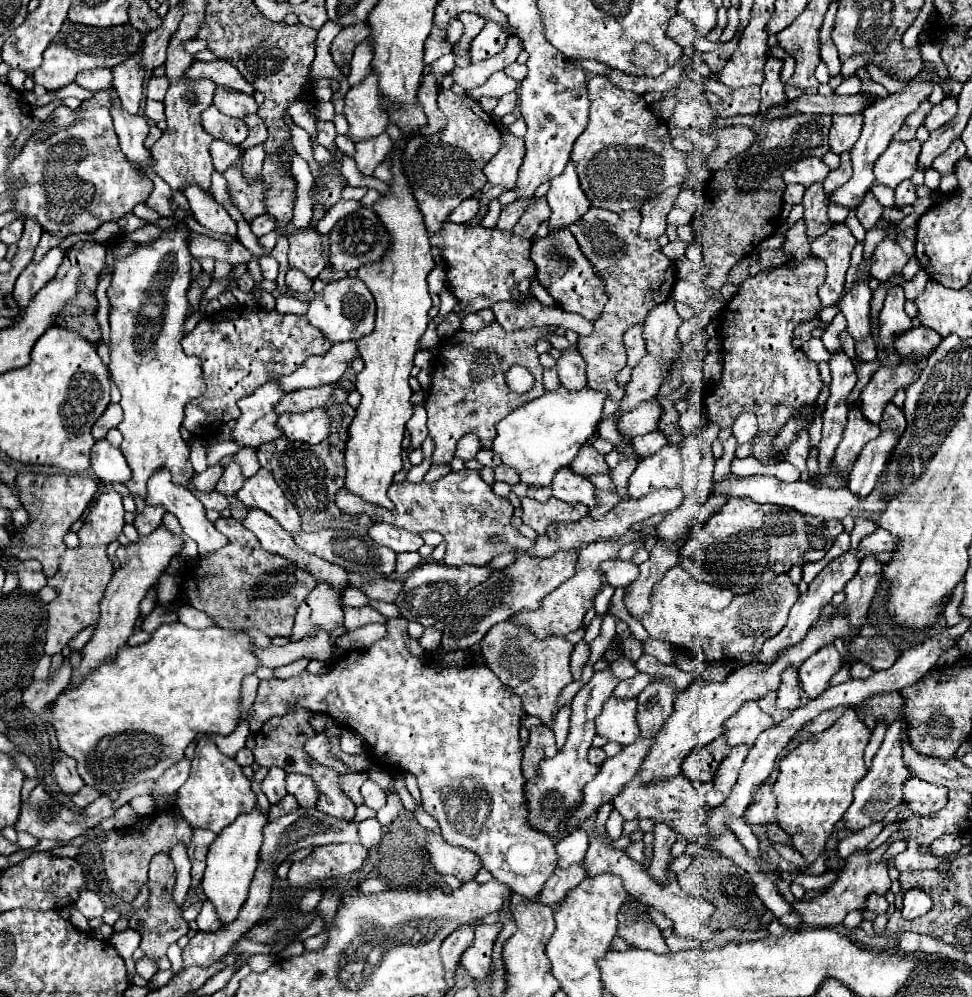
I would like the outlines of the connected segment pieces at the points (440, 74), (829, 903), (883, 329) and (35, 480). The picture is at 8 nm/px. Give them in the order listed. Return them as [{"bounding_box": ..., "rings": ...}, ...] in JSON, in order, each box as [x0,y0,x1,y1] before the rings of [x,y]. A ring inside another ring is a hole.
[{"bounding_box":[430,54,454,80],"rings":[[[444,54],[444,56],[438,58],[436,62],[432,62],[430,74],[432,74],[436,80],[442,80],[448,72],[452,72],[452,68],[454,68],[454,54]]]},{"bounding_box":[794,848,890,928],"rings":[[[864,848],[864,850],[856,850],[852,852],[844,862],[844,868],[838,872],[838,880],[826,890],[826,894],[814,898],[814,900],[808,900],[808,902],[796,902],[794,904],[794,910],[800,912],[800,918],[808,924],[808,926],[814,926],[814,928],[824,928],[824,926],[836,926],[840,924],[846,914],[850,910],[856,910],[856,908],[864,908],[864,900],[868,894],[876,892],[876,894],[886,894],[886,890],[890,890],[890,876],[888,876],[888,866],[886,866],[886,860],[880,860],[880,862],[870,862],[870,854],[872,850]]]},{"bounding_box":[880,286,912,364],"rings":[[[892,286],[886,294],[884,306],[880,310],[880,342],[882,342],[884,348],[888,348],[888,352],[892,356],[884,358],[882,364],[898,364],[900,362],[900,356],[896,354],[896,350],[892,346],[894,336],[912,328],[912,320],[904,312],[904,302],[906,302],[904,288],[902,286]]]},{"bounding_box":[4,472,98,578],"rings":[[[28,472],[28,474],[16,476],[16,488],[18,488],[24,508],[28,508],[32,522],[26,530],[12,534],[12,546],[4,550],[4,554],[20,558],[20,560],[36,558],[40,560],[46,578],[52,578],[52,574],[56,574],[60,566],[60,556],[66,550],[64,534],[76,520],[80,520],[88,502],[94,498],[98,484],[88,474],[48,474],[44,476],[44,474]]]}]

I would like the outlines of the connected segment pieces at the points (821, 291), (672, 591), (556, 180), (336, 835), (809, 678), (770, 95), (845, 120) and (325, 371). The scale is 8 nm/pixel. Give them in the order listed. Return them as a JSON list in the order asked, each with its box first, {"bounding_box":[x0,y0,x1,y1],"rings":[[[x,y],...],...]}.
[{"bounding_box":[812,224,856,306],"rings":[[[846,224],[832,226],[826,234],[822,234],[812,242],[812,254],[822,258],[828,268],[826,282],[818,288],[818,296],[824,306],[834,306],[840,300],[844,274],[850,266],[850,252],[854,244],[856,238],[852,236]]]},{"bounding_box":[642,566,800,662],"rings":[[[680,566],[668,570],[650,596],[652,610],[642,618],[642,626],[648,630],[650,638],[668,640],[674,646],[696,650],[704,662],[728,660],[744,650],[758,652],[768,638],[786,626],[788,612],[800,596],[798,586],[792,584],[786,574],[780,574],[770,584],[750,594],[736,596],[726,610],[712,612],[708,608],[700,608],[700,598],[694,594],[694,582],[696,578]]]},{"bounding_box":[546,162,590,230],"rings":[[[570,162],[560,176],[554,176],[550,180],[550,190],[546,194],[546,200],[552,208],[548,220],[550,230],[576,222],[584,214],[584,210],[590,208],[588,196],[584,194],[584,190],[580,190],[576,162]]]},{"bounding_box":[260,808,360,864],"rings":[[[296,808],[290,814],[284,814],[278,820],[272,820],[266,824],[264,828],[264,844],[260,848],[260,858],[270,860],[270,862],[278,862],[282,864],[286,860],[286,856],[294,850],[300,848],[312,848],[312,846],[320,846],[320,844],[332,844],[332,842],[360,842],[358,836],[358,824],[356,820],[350,822],[340,822],[340,818],[328,818],[328,814],[322,814],[320,810],[312,808]]]},{"bounding_box":[800,646,842,700],"rings":[[[834,646],[820,648],[800,666],[800,682],[810,700],[818,698],[828,686],[832,676],[842,668],[842,656]]]},{"bounding_box":[760,58,788,112],"rings":[[[768,58],[766,66],[764,66],[764,82],[762,82],[762,104],[760,104],[760,112],[776,106],[776,104],[784,104],[788,98],[784,94],[784,86],[780,82],[780,72],[782,72],[784,62],[780,58]]]},{"bounding_box":[830,112,862,154],"rings":[[[862,112],[858,114],[836,114],[830,126],[830,150],[842,154],[856,144],[862,128]]]},{"bounding_box":[280,340,360,392],"rings":[[[346,340],[340,344],[334,344],[324,356],[308,358],[300,366],[300,370],[296,370],[288,376],[282,376],[280,386],[286,392],[292,392],[292,390],[300,390],[300,388],[318,388],[324,384],[336,384],[354,358],[360,358],[356,340]]]}]

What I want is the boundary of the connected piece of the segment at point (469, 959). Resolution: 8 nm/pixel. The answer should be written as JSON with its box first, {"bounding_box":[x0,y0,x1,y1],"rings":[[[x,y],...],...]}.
{"bounding_box":[460,922,500,980],"rings":[[[500,922],[488,926],[488,924],[478,924],[476,926],[476,936],[472,946],[462,954],[460,962],[468,970],[468,974],[474,980],[488,980],[490,968],[492,968],[492,946],[494,940],[500,932]]]}

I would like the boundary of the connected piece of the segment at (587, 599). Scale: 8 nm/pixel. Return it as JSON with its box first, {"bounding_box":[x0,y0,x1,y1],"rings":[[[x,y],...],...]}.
{"bounding_box":[510,540,620,638],"rings":[[[600,540],[600,542],[592,542],[592,544],[584,546],[580,550],[580,562],[576,566],[576,574],[572,578],[568,578],[564,584],[560,584],[556,590],[552,590],[542,600],[540,608],[524,610],[524,612],[512,616],[510,620],[528,626],[538,638],[546,638],[550,634],[566,636],[566,634],[578,630],[582,626],[584,614],[594,606],[594,598],[598,596],[598,592],[604,586],[604,574],[600,570],[600,564],[604,560],[616,560],[618,558],[618,550],[620,550],[620,544],[616,540]]]}

